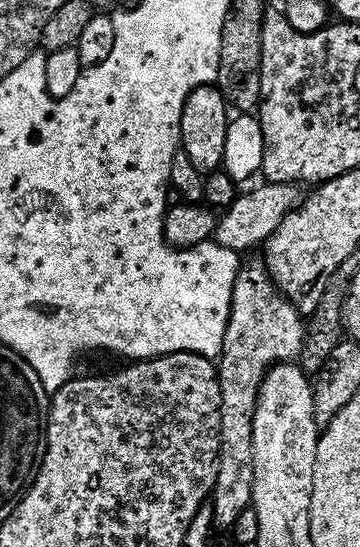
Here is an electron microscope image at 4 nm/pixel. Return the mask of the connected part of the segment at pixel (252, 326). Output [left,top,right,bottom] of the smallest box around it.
[211,259,307,530]

